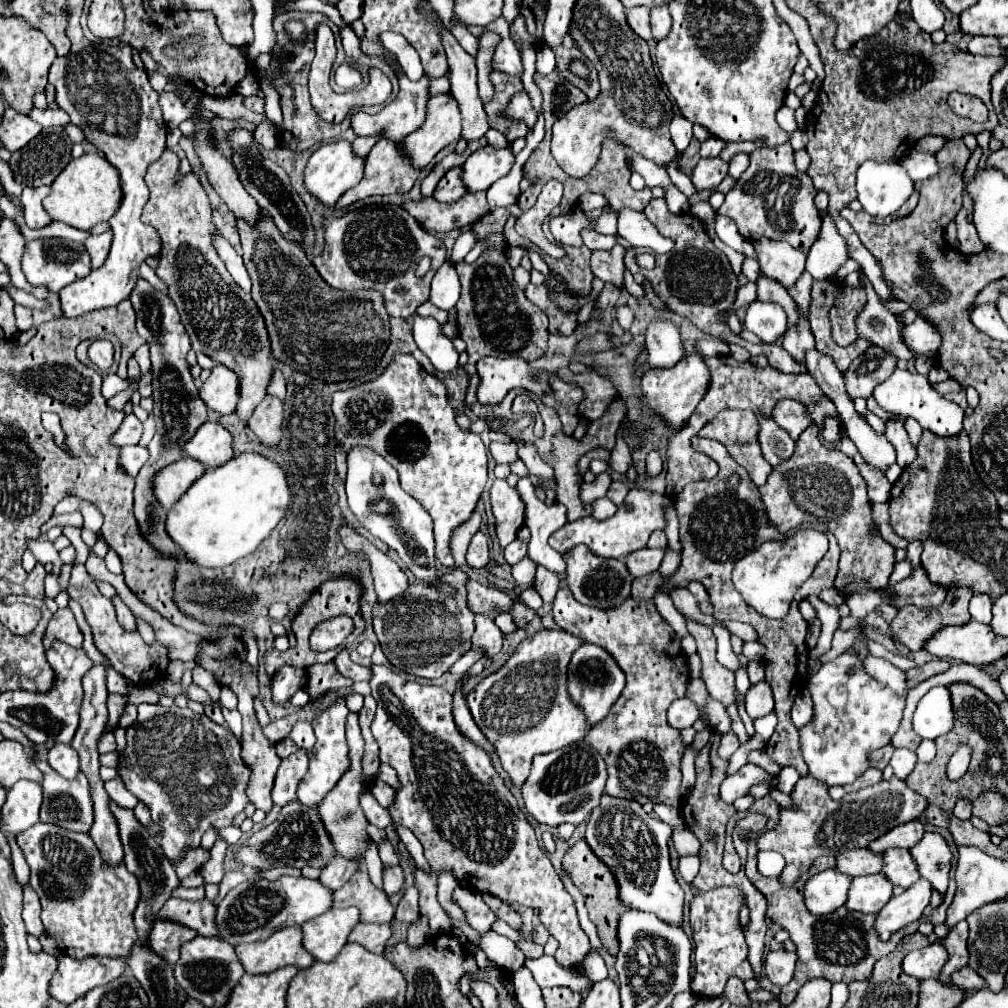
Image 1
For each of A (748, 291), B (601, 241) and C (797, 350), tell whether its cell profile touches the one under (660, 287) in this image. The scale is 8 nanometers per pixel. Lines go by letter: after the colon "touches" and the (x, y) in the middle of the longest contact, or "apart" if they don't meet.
A: touches (733, 302)
B: apart
C: touches (790, 354)

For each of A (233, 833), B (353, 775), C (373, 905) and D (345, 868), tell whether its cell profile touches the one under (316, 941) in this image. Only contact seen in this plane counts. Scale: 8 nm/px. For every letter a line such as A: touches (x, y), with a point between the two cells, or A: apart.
A: apart
B: apart
C: touches (351, 906)
D: apart

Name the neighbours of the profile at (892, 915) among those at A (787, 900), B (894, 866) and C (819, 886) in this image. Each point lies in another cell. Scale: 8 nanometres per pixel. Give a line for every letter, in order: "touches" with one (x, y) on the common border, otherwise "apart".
A: touches (894, 932)
B: touches (914, 882)
C: apart

